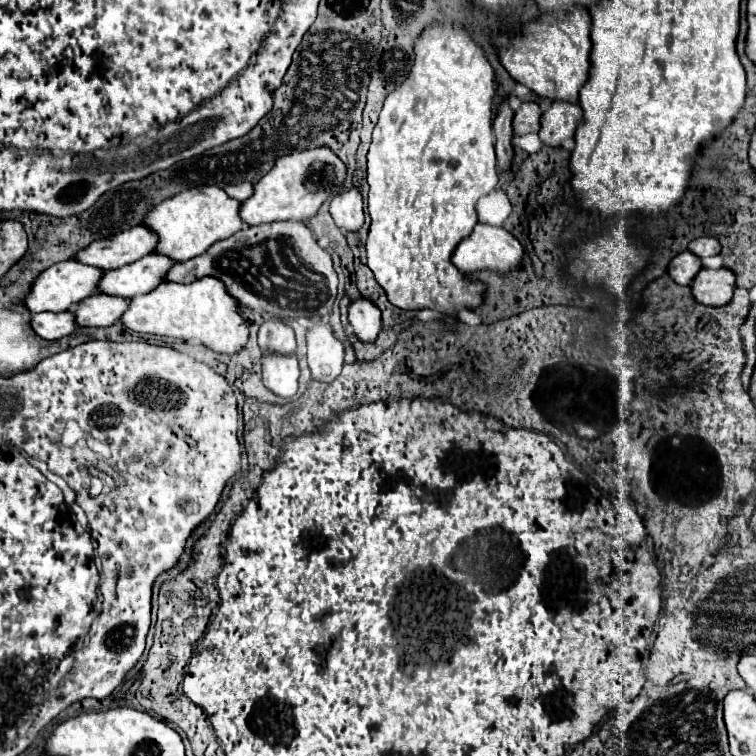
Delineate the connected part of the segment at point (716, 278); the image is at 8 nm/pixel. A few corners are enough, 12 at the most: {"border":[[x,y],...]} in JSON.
{"border":[[702,268],[692,282],[704,306],[732,300],[736,276],[728,268]]}

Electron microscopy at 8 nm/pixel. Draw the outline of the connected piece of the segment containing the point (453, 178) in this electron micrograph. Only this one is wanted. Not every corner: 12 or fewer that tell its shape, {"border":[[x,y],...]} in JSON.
{"border":[[432,22],[368,152],[368,268],[456,318],[498,184],[494,70]]}

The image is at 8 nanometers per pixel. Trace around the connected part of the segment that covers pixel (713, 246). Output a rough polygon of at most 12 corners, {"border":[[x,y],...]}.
{"border":[[712,236],[696,238],[688,250],[698,258],[714,256],[720,244]]}

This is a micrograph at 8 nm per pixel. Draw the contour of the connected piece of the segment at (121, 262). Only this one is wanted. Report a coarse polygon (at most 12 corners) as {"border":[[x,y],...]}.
{"border":[[136,226],[90,242],[74,260],[108,272],[154,252],[156,236]]}

